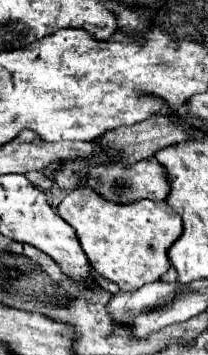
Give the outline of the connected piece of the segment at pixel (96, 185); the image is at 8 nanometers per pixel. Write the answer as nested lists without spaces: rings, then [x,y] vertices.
[[[156,158],[142,160],[142,162],[136,162],[136,164],[126,164],[126,162],[98,164],[98,166],[88,170],[88,174],[84,176],[84,184],[90,186],[90,190],[98,192],[104,200],[110,200],[110,202],[116,202],[116,204],[138,202],[142,198],[166,200],[166,196],[170,192],[166,170],[156,162]]]

